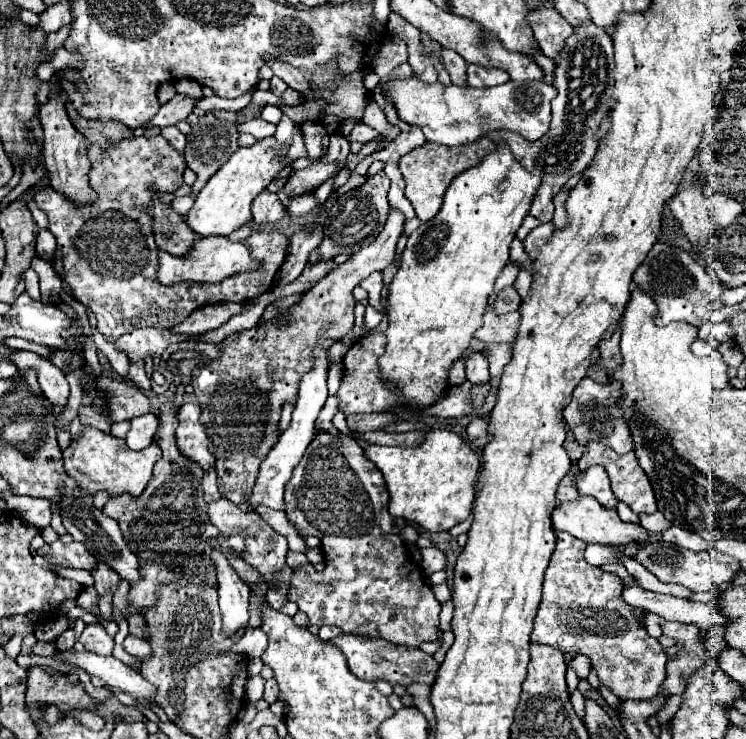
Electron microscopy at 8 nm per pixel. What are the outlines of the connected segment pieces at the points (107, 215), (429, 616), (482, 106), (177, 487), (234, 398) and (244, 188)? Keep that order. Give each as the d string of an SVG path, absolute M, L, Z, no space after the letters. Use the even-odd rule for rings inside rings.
M140 136L134 140L124 140L118 146L112 146L110 150L102 150L98 144L88 146L88 158L92 162L90 170L90 186L98 192L98 200L88 206L74 206L72 202L64 200L58 192L52 188L42 190L34 196L36 206L46 212L50 220L50 232L56 236L58 248L64 254L64 282L72 288L76 300L80 300L84 306L88 306L90 312L96 314L98 320L98 332L106 336L108 342L116 342L122 334L132 332L136 328L172 328L180 324L192 310L202 308L206 304L218 304L218 302L250 302L256 296L264 294L268 288L272 288L272 282L276 278L276 270L272 266L282 266L286 258L288 238L274 230L258 230L252 232L244 244L250 248L252 258L260 260L260 268L252 272L234 274L230 278L224 278L222 282L208 284L208 282L180 282L176 284L176 294L172 294L172 286L156 284L154 280L154 268L156 264L146 264L146 252L158 252L158 246L152 236L150 228L150 216L142 210L152 204L152 192L150 188L159 193L172 193L183 184L183 172L186 169L184 158L162 138L162 136Z
M324 432L312 440L286 484L284 514L298 532L302 530L304 536L318 536L322 540L324 572L312 570L310 564L296 566L288 588L288 600L296 602L298 610L304 612L312 624L338 626L344 634L382 638L396 646L418 648L422 642L438 640L440 604L422 568L412 560L408 546L398 536L404 528L404 520L388 512L388 490L382 472L364 456L364 450L352 436L332 436Z
M414 74L408 80L392 80L384 86L384 96L394 102L400 120L406 124L416 124L428 142L444 146L462 146L476 142L490 130L510 130L526 140L540 140L552 120L550 102L556 96L556 88L546 82L528 82L516 84L514 80L492 86L492 88L460 88L460 86L442 86L438 82L424 84Z
M168 400L162 406L160 414L160 448L164 452L162 460L154 468L154 476L144 490L144 494L136 500L128 496L118 496L116 500L108 500L104 506L104 514L114 518L124 534L124 542L128 548L140 558L148 562L164 562L164 564L182 564L192 556L202 556L210 548L210 540L218 536L218 530L208 518L208 504L202 498L202 470L198 464L192 464L188 458L180 456L176 448L176 412L172 410L172 402Z
M392 208L380 236L322 278L298 304L264 324L230 334L224 342L216 344L222 352L218 358L198 364L192 370L194 394L202 408L200 422L206 428L212 454L216 456L218 490L242 510L246 510L248 488L252 488L252 480L256 480L260 460L264 460L280 436L280 410L286 402L296 402L298 384L314 366L314 348L328 348L352 330L352 310L356 304L352 290L360 284L360 280L370 276L374 270L384 270L394 260L402 226L404 214L398 208ZM282 316L288 316L290 322L280 324Z
M274 136L256 140L252 146L238 148L230 160L218 168L218 172L206 182L206 186L198 192L194 206L188 212L186 224L200 236L226 236L234 230L242 228L252 220L252 200L288 166L288 160L276 162L278 158L286 158L288 144L280 144Z

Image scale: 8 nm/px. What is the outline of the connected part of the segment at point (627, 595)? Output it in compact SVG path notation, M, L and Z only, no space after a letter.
M640 586L624 588L622 598L634 608L644 608L648 612L654 612L654 614L662 616L664 620L694 624L702 630L710 630L716 624L730 622L720 612L718 600L714 600L710 604L702 604L702 602L692 602L692 600L680 600L680 598L666 596L666 594L654 594Z

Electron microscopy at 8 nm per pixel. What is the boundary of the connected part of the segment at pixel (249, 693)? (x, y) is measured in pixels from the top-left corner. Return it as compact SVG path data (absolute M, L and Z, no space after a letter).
M252 676L246 684L246 702L256 704L256 700L262 698L262 690L264 690L264 678L262 676Z

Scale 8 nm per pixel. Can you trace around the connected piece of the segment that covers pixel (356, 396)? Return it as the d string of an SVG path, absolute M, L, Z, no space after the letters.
M370 332L366 338L360 338L354 342L344 356L344 378L336 392L336 398L340 402L338 410L346 416L350 414L372 414L372 412L384 412L388 408L398 408L402 404L402 398L396 396L382 384L378 376L378 358L382 356L386 346L386 336L380 332Z

